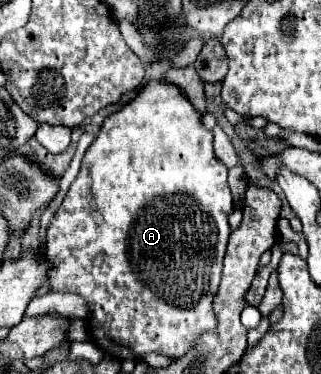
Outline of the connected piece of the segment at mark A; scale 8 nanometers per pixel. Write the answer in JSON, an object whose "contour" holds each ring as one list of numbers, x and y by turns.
{"contour":[[149,81,143,85,143,89,137,93,135,99,131,99,125,107,105,117,99,135,85,151,79,175,71,183,67,197,63,199,61,207,57,209,55,217,47,227,45,251,49,261,53,261,53,269,49,273,51,291,77,293,87,299,89,305,87,323,91,339,99,345,103,353,143,357,149,351,157,351,167,357,181,357,183,353,187,353,191,345,195,345,201,331,211,331,217,327,211,305,221,279,225,247,231,233,231,227,227,223,227,215,231,213,231,209,233,201,227,185,227,167,213,153,213,133,203,127,201,113,191,105,191,101,181,93,181,89,177,89,177,85,167,85,167,81]]}

